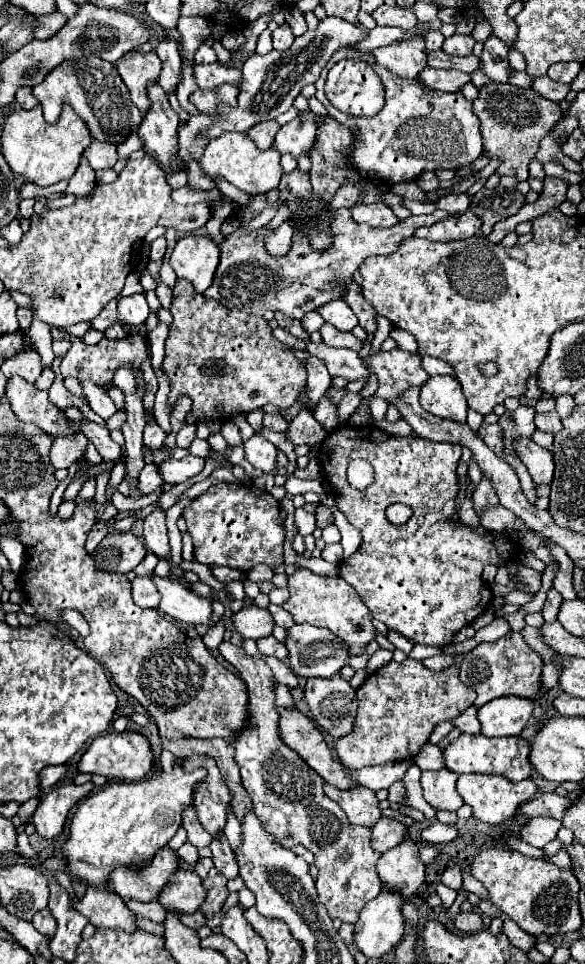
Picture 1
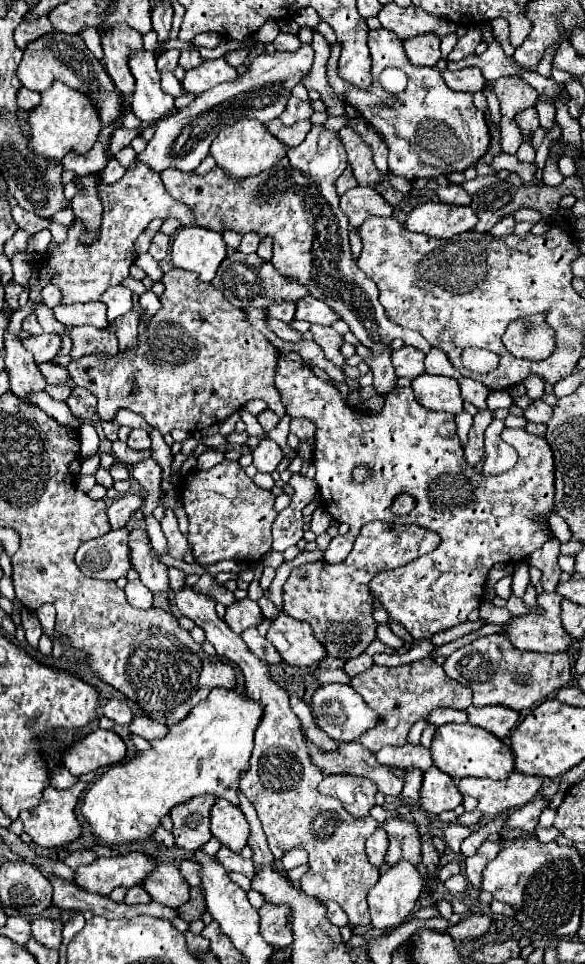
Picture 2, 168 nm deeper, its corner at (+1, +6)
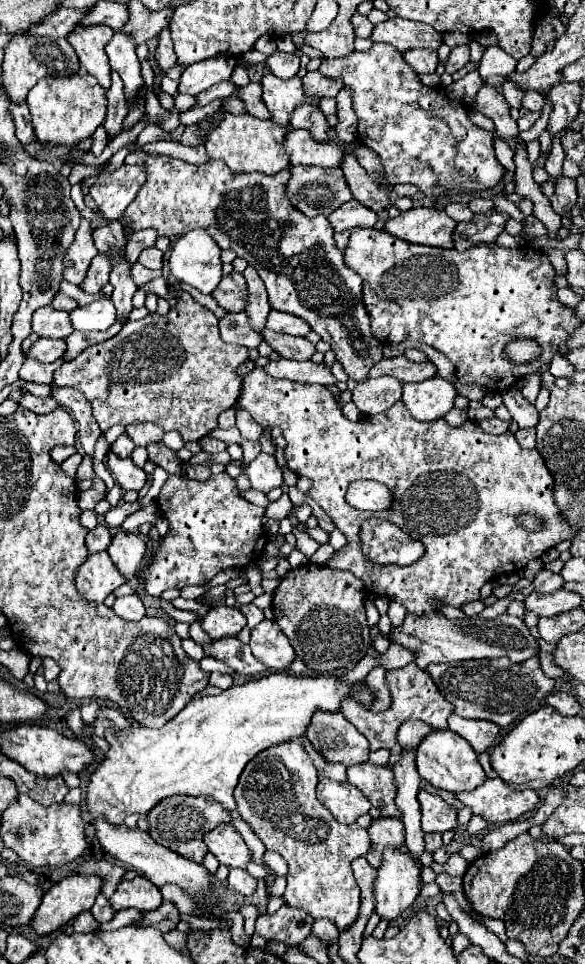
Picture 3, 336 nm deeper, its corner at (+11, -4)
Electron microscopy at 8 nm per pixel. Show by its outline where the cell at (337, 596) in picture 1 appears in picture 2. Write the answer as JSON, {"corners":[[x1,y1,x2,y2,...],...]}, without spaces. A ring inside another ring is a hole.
{"corners":[[370,522,360,530,356,548,342,564,312,562,294,568,284,584,282,612,312,626,316,638,326,646,328,656,350,660,360,656,374,640,376,622,372,618,374,598,368,594,368,582,382,570,402,566,440,544,438,534,420,526,402,526,390,522]]}

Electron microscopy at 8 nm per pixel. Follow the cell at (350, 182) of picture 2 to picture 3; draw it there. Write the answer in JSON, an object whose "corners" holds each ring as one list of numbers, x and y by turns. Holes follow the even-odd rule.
{"corners":[[290,166,290,178,286,182,286,198,294,204,296,210,306,214,308,218,328,216,338,206,352,198,350,188,344,180,342,168,318,168,318,166]]}

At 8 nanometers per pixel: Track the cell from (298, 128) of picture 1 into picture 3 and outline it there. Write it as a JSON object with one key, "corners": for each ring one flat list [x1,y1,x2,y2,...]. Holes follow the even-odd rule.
{"corners":[[264,74,262,90,262,100,272,112,272,120,288,126,294,108,304,100,302,80,298,76,292,80,278,80,274,74]]}

